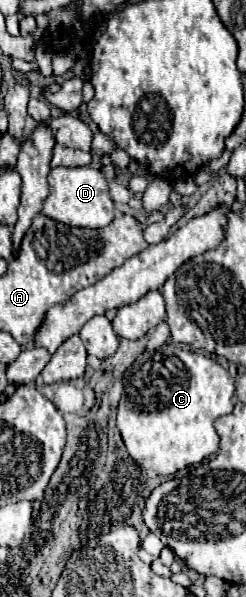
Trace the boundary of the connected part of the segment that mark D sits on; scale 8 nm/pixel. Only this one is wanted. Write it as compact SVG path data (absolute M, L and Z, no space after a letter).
M80 166L80 168L52 168L48 174L50 196L44 200L44 216L74 226L74 228L104 228L108 226L116 212L112 198L108 196L108 184L104 174L94 166Z

